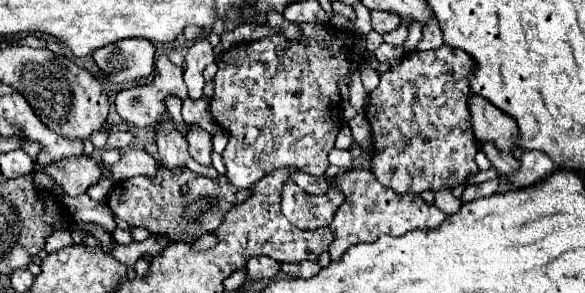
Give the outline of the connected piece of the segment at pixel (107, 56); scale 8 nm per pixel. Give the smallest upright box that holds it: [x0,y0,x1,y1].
[94,39,156,87]

